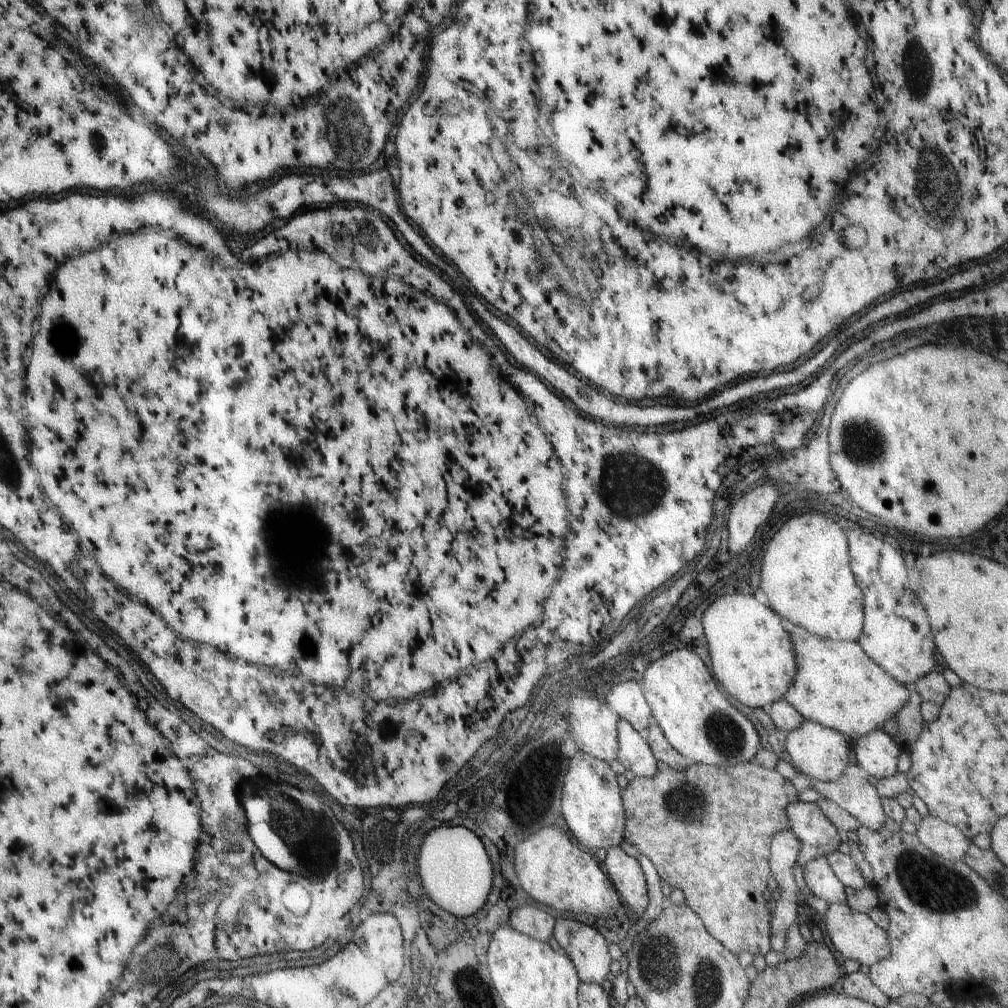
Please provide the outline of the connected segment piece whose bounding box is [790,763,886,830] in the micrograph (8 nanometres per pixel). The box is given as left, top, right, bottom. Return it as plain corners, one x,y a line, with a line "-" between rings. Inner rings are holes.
849,763
843,769
841,776
837,777
837,780
818,781
805,776
803,773
795,773
790,779
790,783
795,787
797,793
806,788
814,789
821,799
827,799
834,802
841,810
848,812
859,825
870,828
871,830
876,830
876,828
883,825
886,818
883,814
880,796
876,788
869,784
863,770
859,770
857,765

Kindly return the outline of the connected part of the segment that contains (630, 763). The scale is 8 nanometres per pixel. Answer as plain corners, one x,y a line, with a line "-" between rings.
623,719
616,722
616,729
618,747
615,759
635,777
653,776
658,762
645,740
646,730
636,731

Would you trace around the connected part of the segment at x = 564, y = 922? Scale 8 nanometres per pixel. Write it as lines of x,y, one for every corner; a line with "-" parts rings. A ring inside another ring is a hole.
556,918
552,936
573,963
580,982
600,986
612,961
603,936
591,926
564,918

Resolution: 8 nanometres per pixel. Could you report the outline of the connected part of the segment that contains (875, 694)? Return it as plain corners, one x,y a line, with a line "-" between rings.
783,620
782,625
792,644
796,662
795,679
782,699
805,721
813,721
855,740
895,717
909,698
905,686
893,680
859,648
856,641
821,638

